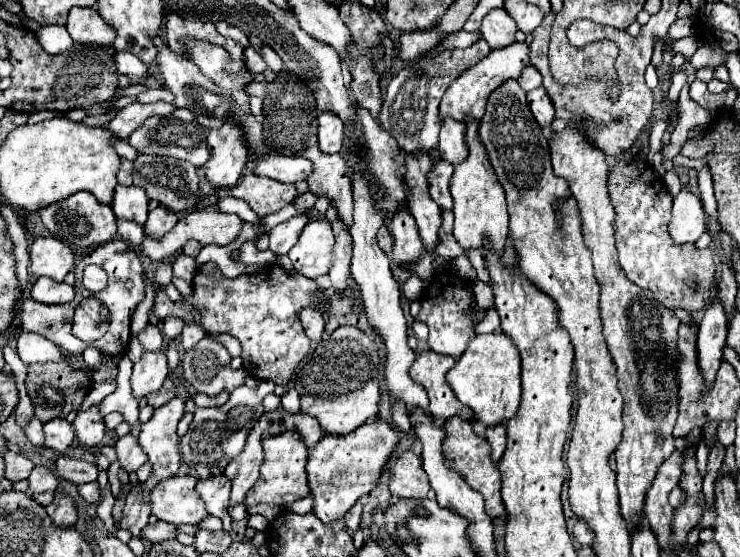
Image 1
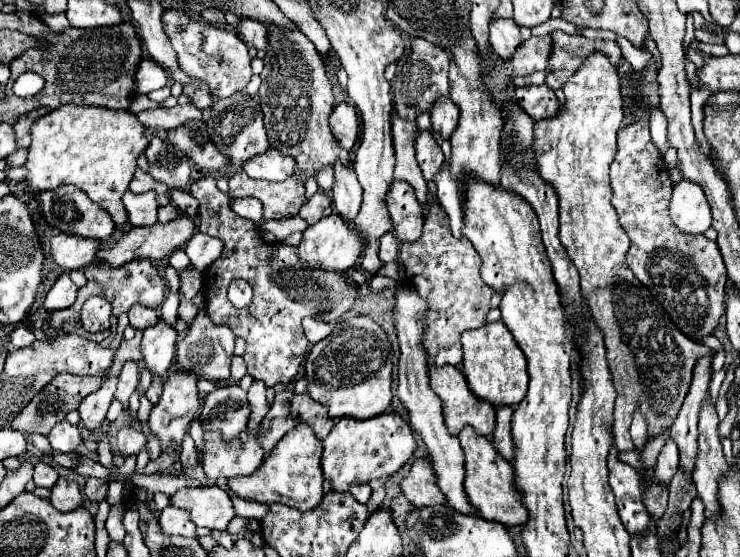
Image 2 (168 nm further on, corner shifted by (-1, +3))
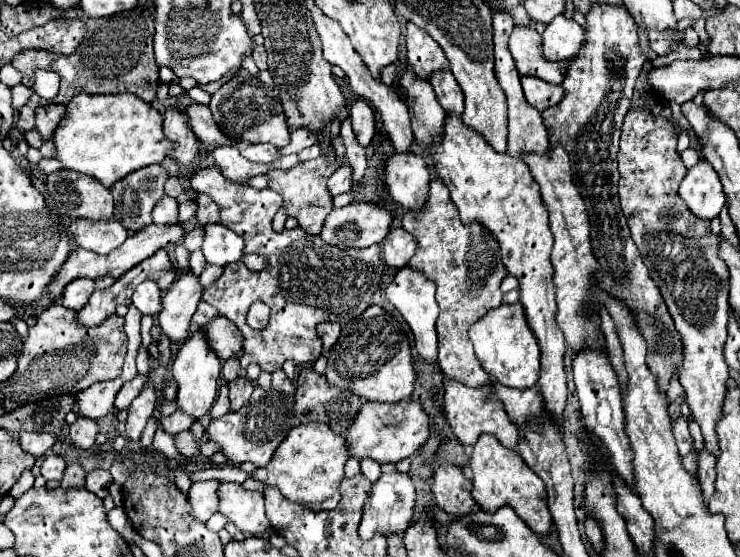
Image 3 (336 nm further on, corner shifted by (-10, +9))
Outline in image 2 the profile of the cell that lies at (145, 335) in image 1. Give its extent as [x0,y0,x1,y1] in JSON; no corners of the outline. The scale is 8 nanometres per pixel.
[129,305,159,331]

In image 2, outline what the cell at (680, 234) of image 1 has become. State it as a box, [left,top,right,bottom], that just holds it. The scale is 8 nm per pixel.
[671,179,711,235]

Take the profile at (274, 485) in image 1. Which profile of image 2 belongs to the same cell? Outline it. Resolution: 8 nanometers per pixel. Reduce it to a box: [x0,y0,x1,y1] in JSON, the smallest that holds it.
[229,425,323,511]

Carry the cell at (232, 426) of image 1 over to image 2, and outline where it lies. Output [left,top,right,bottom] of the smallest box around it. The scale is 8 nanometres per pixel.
[199,385,251,443]

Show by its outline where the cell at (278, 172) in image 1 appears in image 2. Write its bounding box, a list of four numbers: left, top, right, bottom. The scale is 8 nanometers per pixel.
[243,149,297,181]

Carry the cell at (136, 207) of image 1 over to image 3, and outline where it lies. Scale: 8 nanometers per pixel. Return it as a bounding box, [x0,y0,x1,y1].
[152,197,178,225]

